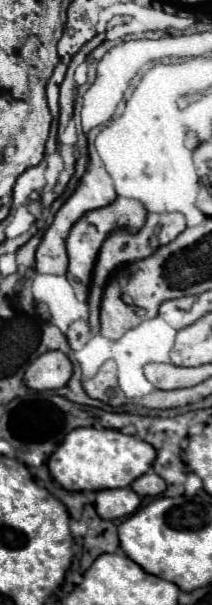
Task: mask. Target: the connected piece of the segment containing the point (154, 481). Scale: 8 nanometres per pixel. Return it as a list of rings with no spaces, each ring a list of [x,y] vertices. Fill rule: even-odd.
[[[154,471],[144,473],[142,477],[138,477],[132,483],[132,489],[140,495],[140,497],[158,497],[166,491],[166,483],[162,477],[158,477]]]

